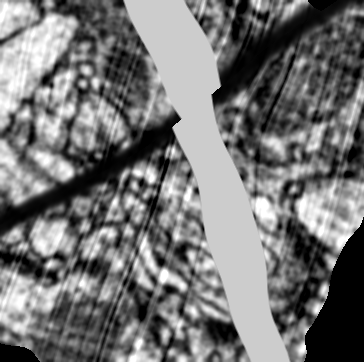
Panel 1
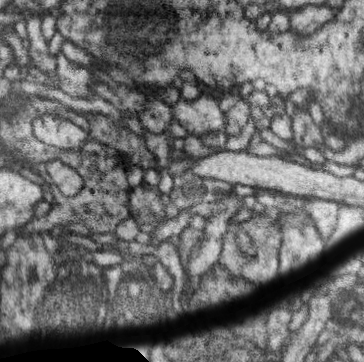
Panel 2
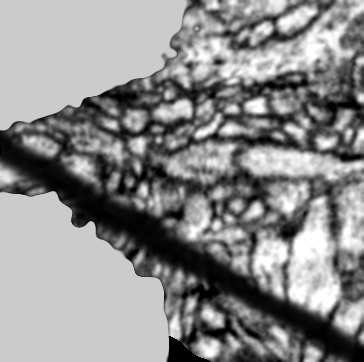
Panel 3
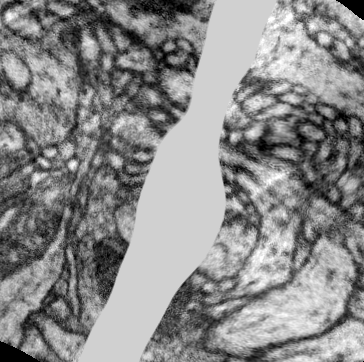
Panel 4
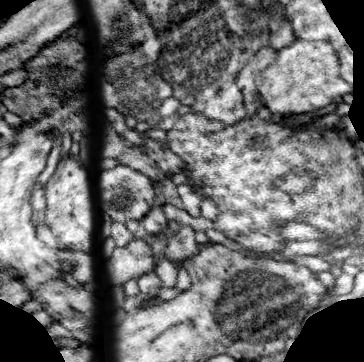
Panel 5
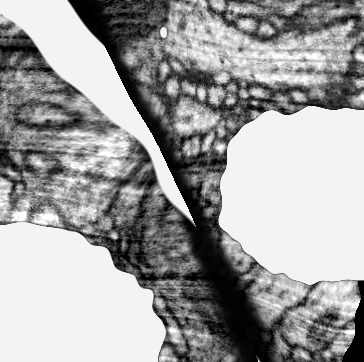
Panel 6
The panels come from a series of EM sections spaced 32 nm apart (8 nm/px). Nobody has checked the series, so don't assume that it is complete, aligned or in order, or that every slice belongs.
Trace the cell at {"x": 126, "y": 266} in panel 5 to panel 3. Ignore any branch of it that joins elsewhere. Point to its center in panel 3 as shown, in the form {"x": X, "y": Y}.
{"x": 180, "y": 110}

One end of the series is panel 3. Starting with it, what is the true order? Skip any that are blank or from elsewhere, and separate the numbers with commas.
3, 2, 1, 4, 6, 5

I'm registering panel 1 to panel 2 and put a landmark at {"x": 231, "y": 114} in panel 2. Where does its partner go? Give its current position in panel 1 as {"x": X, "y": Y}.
{"x": 23, "y": 235}

